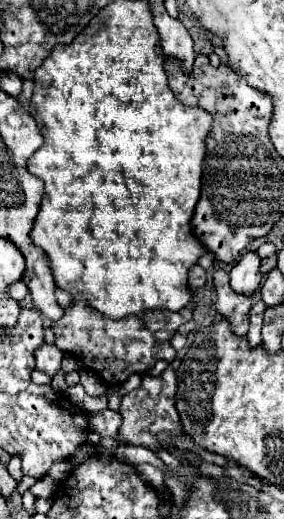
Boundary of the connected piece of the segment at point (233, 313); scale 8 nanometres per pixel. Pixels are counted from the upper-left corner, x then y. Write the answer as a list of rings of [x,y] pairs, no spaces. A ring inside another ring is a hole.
[[[215,270],[213,282],[217,288],[217,312],[225,316],[233,324],[233,332],[239,336],[247,334],[249,326],[249,310],[253,304],[253,296],[243,296],[235,294],[229,286],[229,272],[225,270]]]

